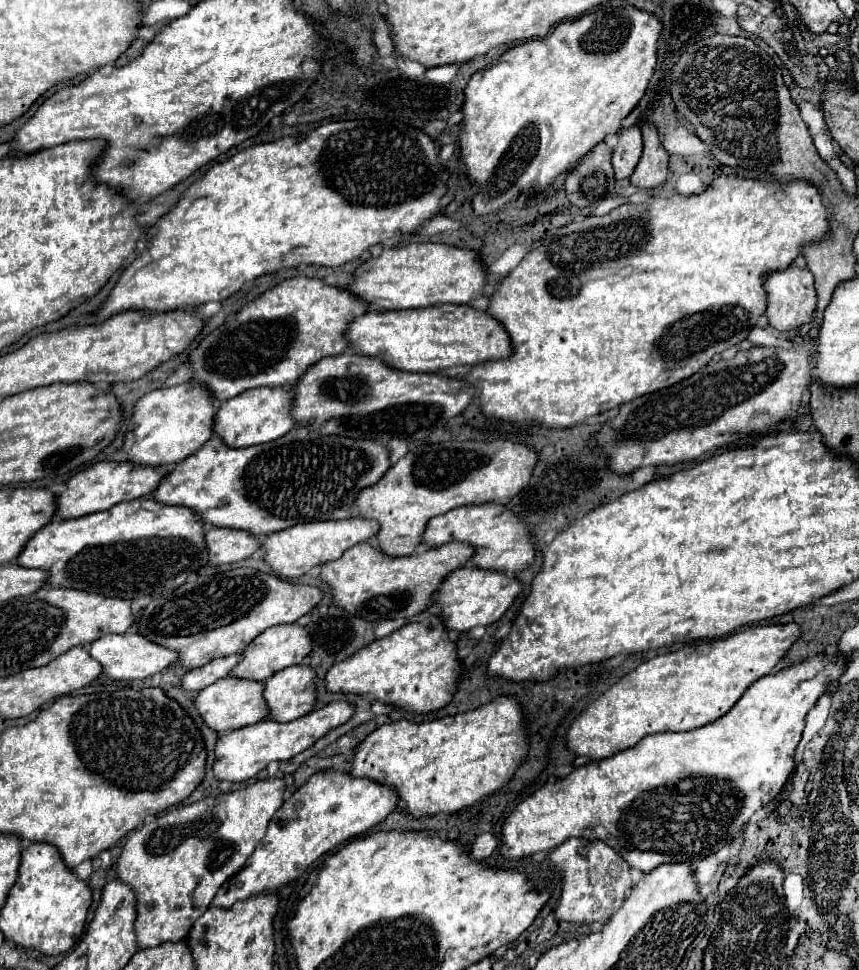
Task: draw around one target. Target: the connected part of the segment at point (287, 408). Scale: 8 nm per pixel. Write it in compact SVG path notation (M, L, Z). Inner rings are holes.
M286 387L248 389L240 393L238 397L228 399L226 403L220 405L220 411L216 415L214 433L222 437L228 447L250 447L250 445L274 441L296 427L296 421L290 415L292 399L294 399L294 391Z

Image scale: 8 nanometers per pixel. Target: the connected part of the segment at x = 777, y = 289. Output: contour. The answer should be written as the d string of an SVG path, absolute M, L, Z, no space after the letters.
M792 265L786 271L776 271L766 279L764 289L768 291L766 317L776 331L798 329L812 319L812 313L816 309L816 289L814 289L814 277L808 269L798 269L796 265Z

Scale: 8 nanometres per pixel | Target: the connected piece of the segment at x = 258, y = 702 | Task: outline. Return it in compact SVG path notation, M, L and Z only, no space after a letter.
M228 675L226 679L218 679L218 683L212 683L210 687L202 689L198 693L194 705L200 711L204 723L218 733L254 725L268 717L268 705L264 699L264 681L240 679L240 677L232 677L232 675Z

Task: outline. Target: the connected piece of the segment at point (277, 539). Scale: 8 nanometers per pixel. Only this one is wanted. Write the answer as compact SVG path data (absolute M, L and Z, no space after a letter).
M350 517L342 521L318 521L318 523L302 523L294 525L290 529L284 529L280 533L272 533L264 539L266 557L264 561L282 577L296 579L304 573L308 573L316 565L324 565L326 561L334 561L342 557L346 549L350 549L356 543L368 541L378 533L378 521L362 519L362 517Z

